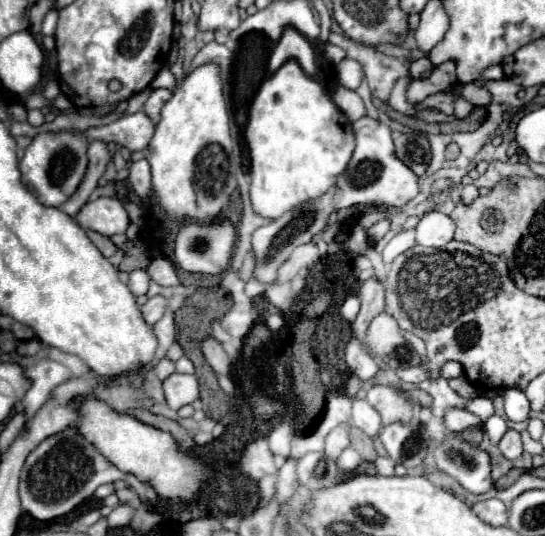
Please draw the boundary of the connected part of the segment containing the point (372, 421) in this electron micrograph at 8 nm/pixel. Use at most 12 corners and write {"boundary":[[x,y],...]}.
{"boundary":[[362,399],[352,403],[352,425],[378,437],[384,425]]}

